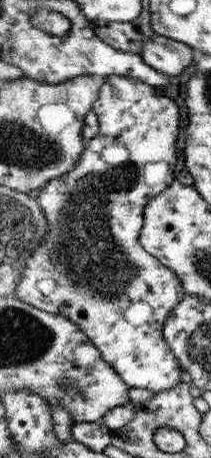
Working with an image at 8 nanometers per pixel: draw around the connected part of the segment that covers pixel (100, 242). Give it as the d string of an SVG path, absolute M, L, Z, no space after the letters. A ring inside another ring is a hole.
M117 75L108 78L94 108L101 120L99 135L88 142L88 149L83 153L82 162L77 169L63 178L47 183L38 192L38 201L49 219L49 236L27 262L17 296L33 307L74 320L132 388L154 392L171 390L187 378L183 363L166 340L164 331L167 320L181 304L187 291L178 273L147 251L142 242L146 210L177 179L171 173L169 183L151 183L149 171L149 165L155 163L168 163L172 170L179 163L177 143L183 115L179 103L167 97L166 90L165 86L153 86L139 79ZM143 301L153 311L147 311L143 319L139 315L135 319L125 319L131 317L129 311Z

